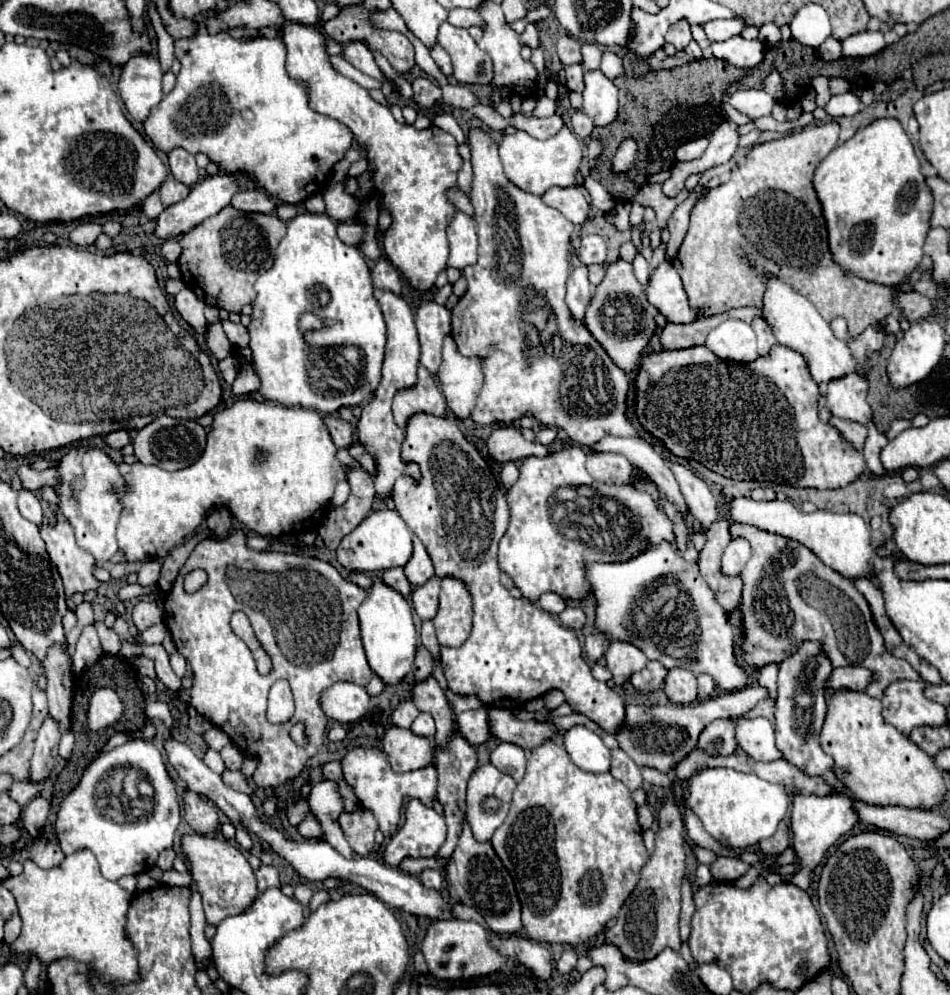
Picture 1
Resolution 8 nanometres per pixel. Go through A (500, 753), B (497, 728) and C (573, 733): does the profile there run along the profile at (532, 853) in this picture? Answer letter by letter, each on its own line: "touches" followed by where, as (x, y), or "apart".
A: touches (525, 768)
B: touches (543, 741)
C: touches (575, 763)

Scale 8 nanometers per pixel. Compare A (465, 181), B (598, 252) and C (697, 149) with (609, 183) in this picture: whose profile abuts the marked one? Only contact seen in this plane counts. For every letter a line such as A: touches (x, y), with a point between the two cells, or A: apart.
A: apart
B: apart
C: touches (685, 143)

